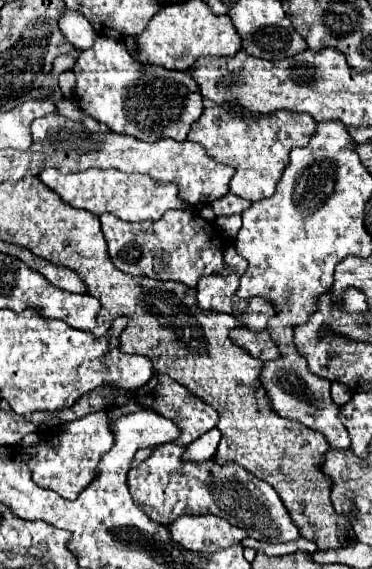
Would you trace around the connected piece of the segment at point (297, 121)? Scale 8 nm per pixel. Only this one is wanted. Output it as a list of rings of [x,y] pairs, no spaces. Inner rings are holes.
[[[214,106],[214,108],[206,108],[200,120],[192,124],[192,130],[188,132],[188,140],[202,144],[208,158],[234,166],[236,174],[232,178],[230,192],[250,202],[256,202],[272,196],[284,168],[288,166],[290,150],[296,146],[306,146],[314,130],[316,130],[316,122],[308,114],[280,110],[274,114],[248,118],[248,116],[236,116],[232,112],[226,112],[222,106]]]

